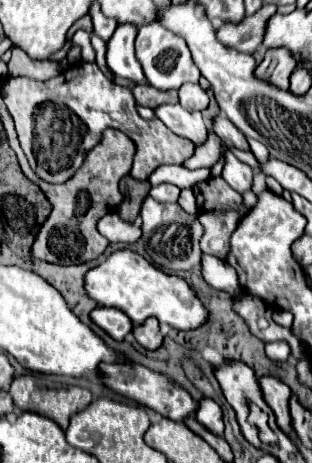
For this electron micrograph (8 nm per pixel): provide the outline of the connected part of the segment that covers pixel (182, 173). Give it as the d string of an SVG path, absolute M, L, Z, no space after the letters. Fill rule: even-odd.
M180 165L158 166L150 175L150 184L156 186L161 183L171 183L178 188L192 188L196 182L204 182L211 176L210 168L200 168L200 170L188 170Z

